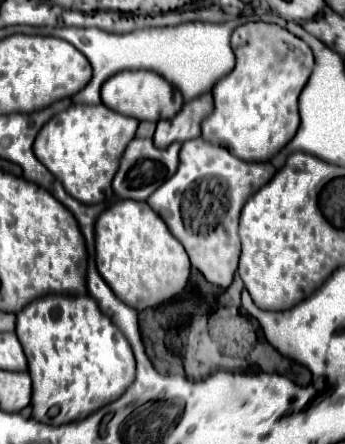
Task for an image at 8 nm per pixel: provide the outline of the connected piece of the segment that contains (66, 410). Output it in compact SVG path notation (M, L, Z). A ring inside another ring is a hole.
M45 296L39 302L31 302L17 314L17 338L25 350L29 360L29 376L33 380L33 396L31 408L33 418L37 422L49 426L61 426L67 422L85 420L99 408L115 402L135 380L135 356L125 340L125 336L113 326L113 322L99 312L97 302L91 296ZM51 406L59 406L59 414L55 418L47 416Z

